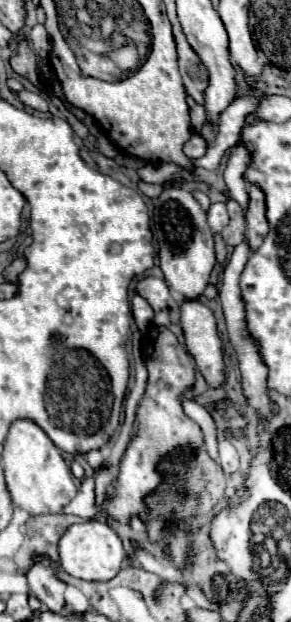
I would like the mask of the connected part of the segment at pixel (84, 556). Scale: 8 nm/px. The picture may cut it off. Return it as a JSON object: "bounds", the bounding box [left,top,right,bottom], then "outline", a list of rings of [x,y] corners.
{"bounds":[59,519,125,581],"outline":[[[89,519],[85,523],[71,525],[59,541],[61,567],[77,579],[109,581],[121,569],[123,559],[125,559],[125,549],[121,545],[119,535],[105,521],[99,521],[99,519]]]}

